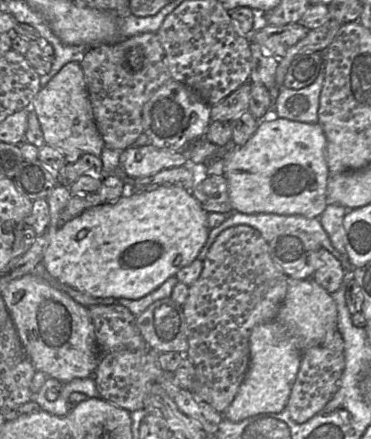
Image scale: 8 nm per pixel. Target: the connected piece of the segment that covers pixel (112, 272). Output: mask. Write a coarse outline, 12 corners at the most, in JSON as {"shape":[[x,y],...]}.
{"shape":[[160,185],[58,227],[42,264],[95,298],[139,299],[198,256],[191,190]]}

